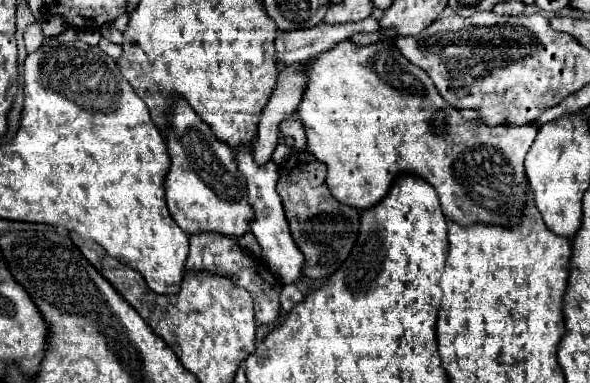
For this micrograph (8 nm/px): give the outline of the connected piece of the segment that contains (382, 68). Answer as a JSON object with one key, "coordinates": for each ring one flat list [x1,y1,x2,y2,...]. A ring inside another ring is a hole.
{"coordinates":[[345,41,345,43,339,43,333,51,325,51,321,55,315,57,313,65,309,67,309,87,303,95,303,101,297,109,297,115,301,117,303,125,305,125,305,131,307,131,307,151,313,153,319,161,323,161,329,169,329,175,327,175,327,185,333,193,333,197,341,203,347,203,351,207,357,207,357,209,369,209,369,207,375,207,385,195,387,195,387,189,393,185,393,181,399,177,399,175,415,175,419,179,425,179,427,183,433,185,433,189,437,191,439,199,441,199,441,209,445,213,445,217,457,225,475,225,475,223,485,223,485,225,499,225,499,227,515,227,521,223,521,217,523,217,523,211,525,211,525,205,527,205,527,193,529,193,529,185,527,185,527,177,525,177,525,167,523,167,523,159,525,159,525,153,529,151,529,147,533,143,537,131,538,125,535,123,529,123,529,125,521,125,521,127,507,127,507,125,497,125,497,127,489,127,485,125,483,121,465,121,461,117,461,113,451,107,449,103,445,103,443,107,443,99,441,95,437,93,433,81,429,79,429,75,409,63,401,53,399,49,395,47,393,41,377,41,377,43,371,43,371,45,365,45,365,47,359,47,351,41],[489,153,501,153,505,157,505,161,489,161]]}

